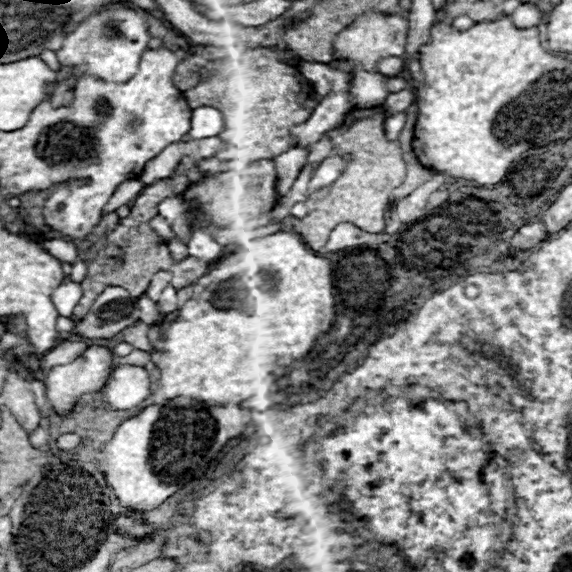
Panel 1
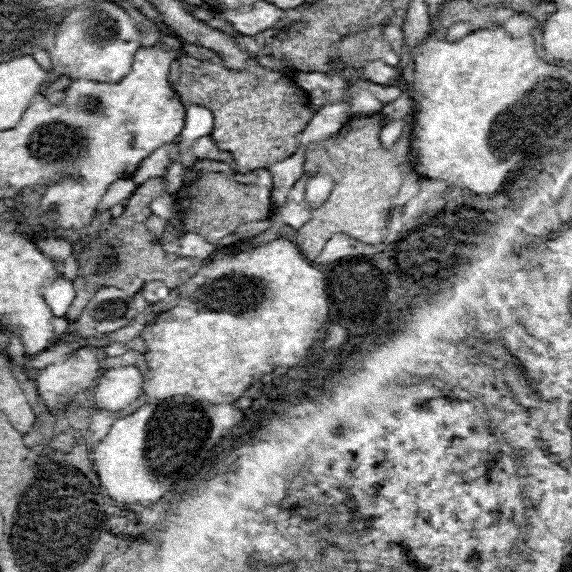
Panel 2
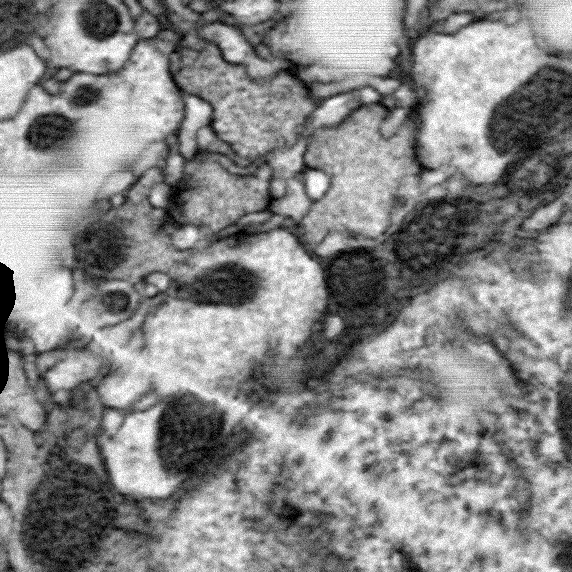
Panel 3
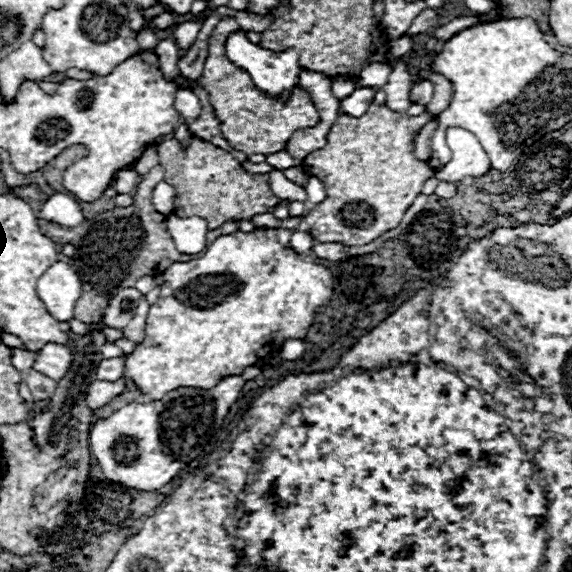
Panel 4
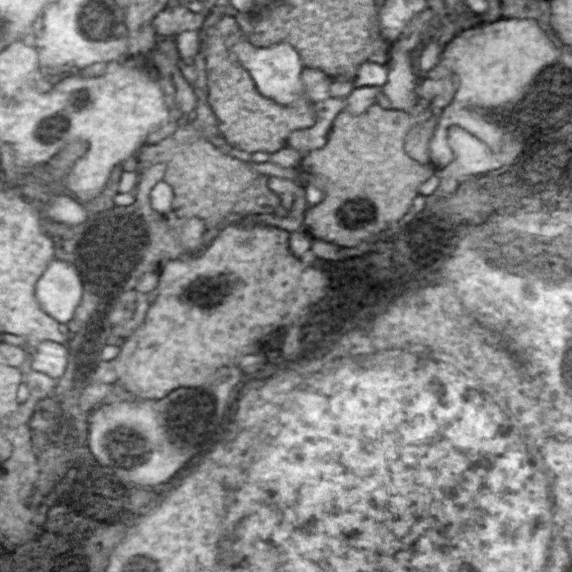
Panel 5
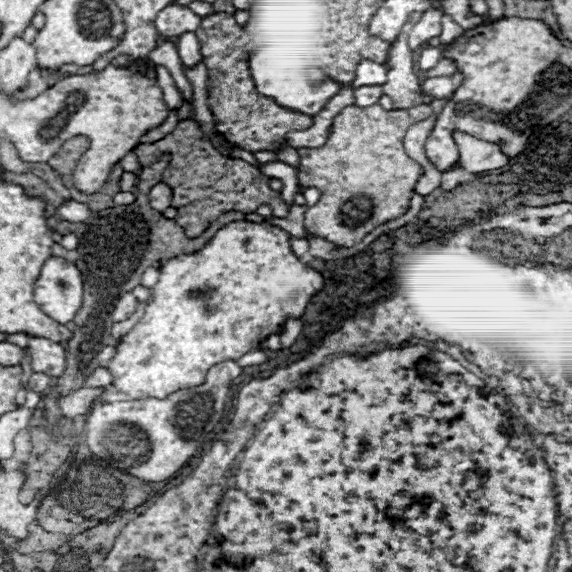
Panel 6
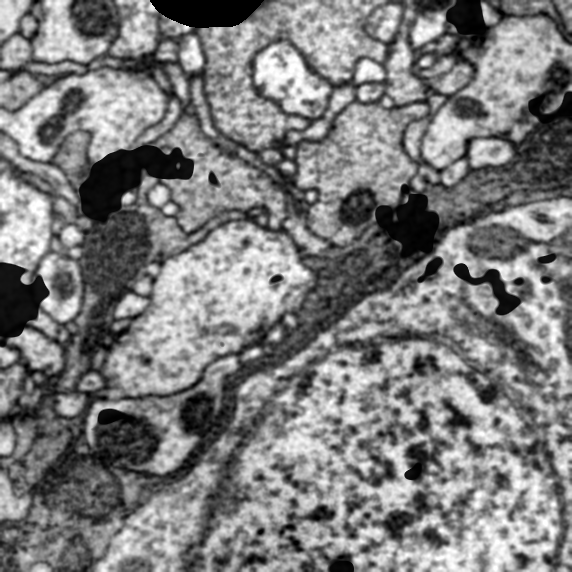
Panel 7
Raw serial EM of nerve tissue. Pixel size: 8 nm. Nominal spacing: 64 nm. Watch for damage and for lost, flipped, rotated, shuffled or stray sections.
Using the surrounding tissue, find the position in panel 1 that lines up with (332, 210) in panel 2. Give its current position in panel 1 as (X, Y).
(336, 200)

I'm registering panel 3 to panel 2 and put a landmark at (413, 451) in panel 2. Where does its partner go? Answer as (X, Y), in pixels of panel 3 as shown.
(403, 453)

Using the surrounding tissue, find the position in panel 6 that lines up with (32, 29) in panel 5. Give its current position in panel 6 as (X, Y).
(32, 29)

